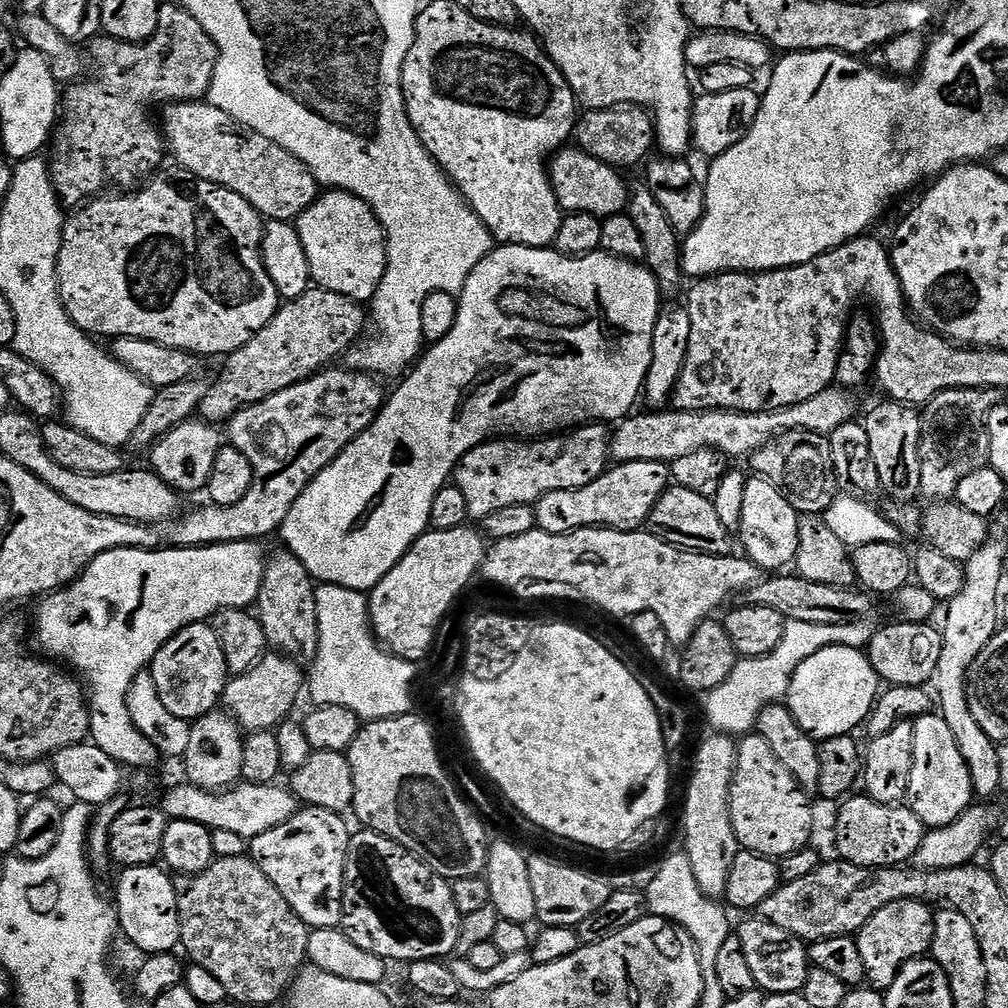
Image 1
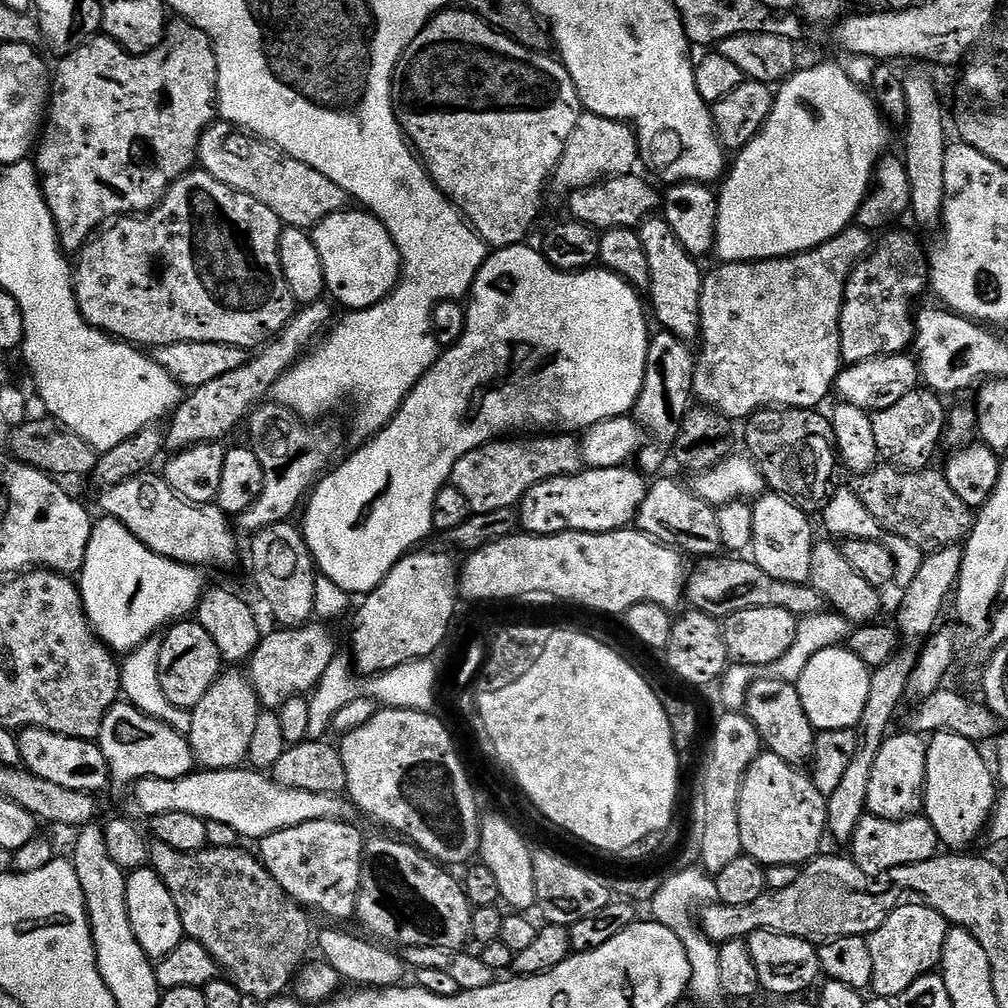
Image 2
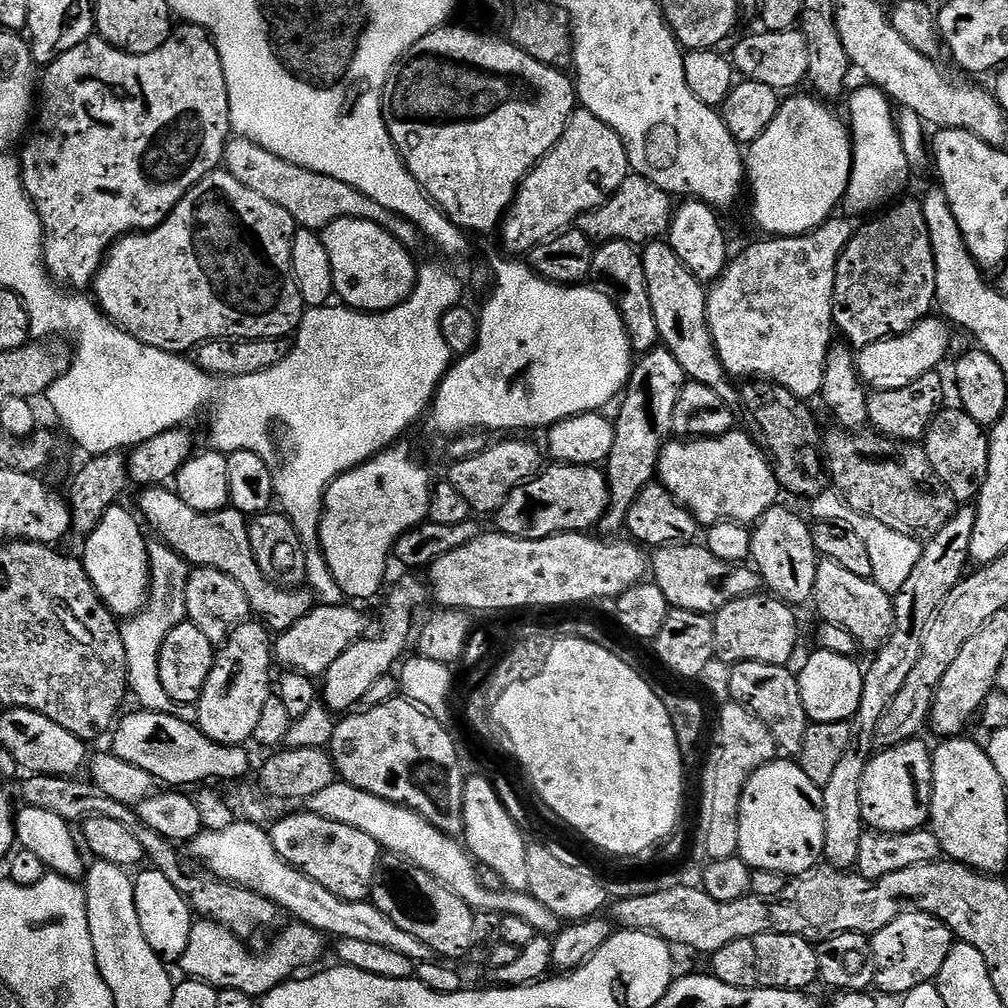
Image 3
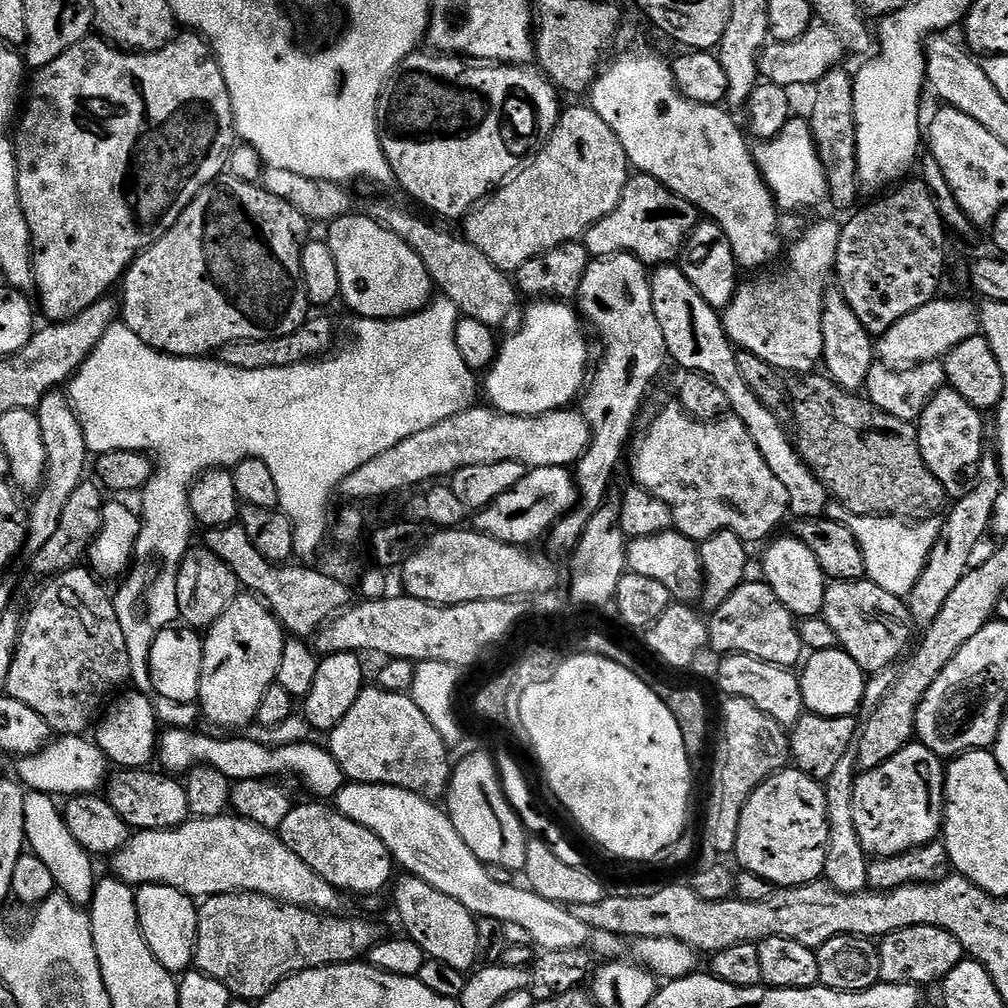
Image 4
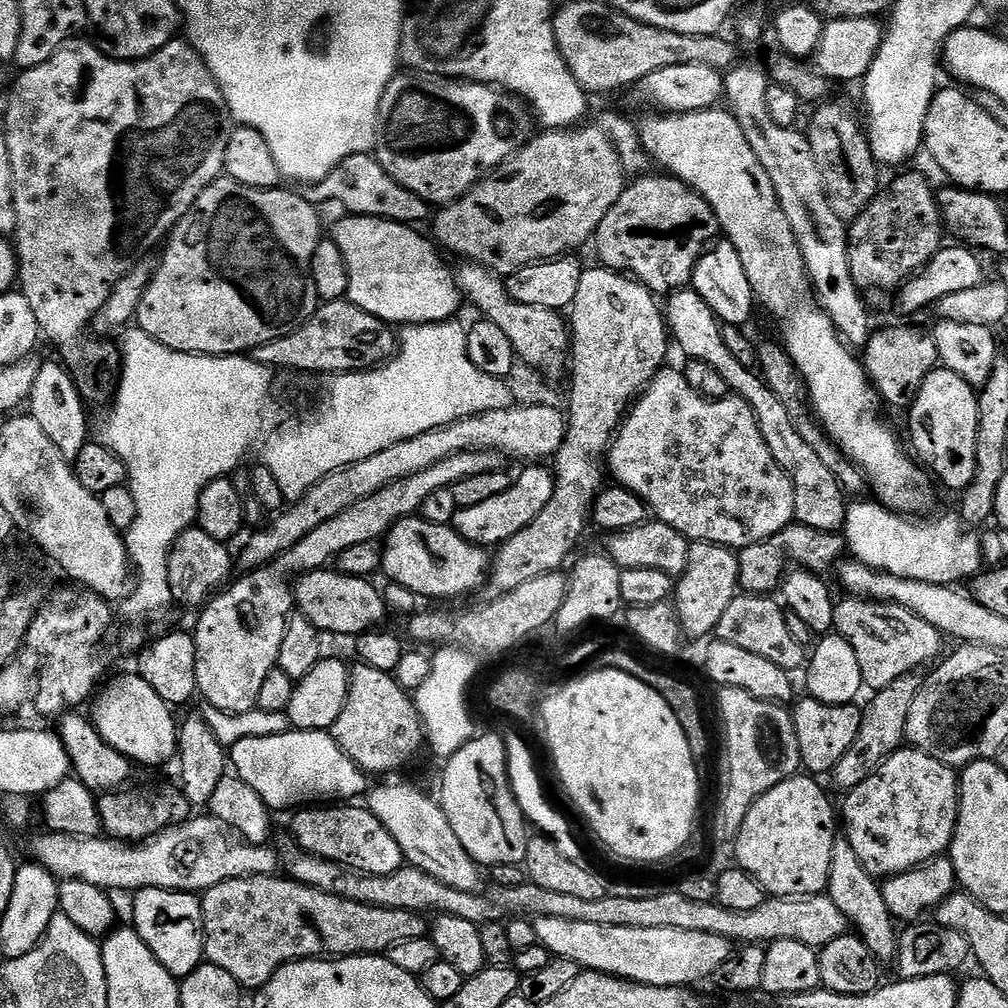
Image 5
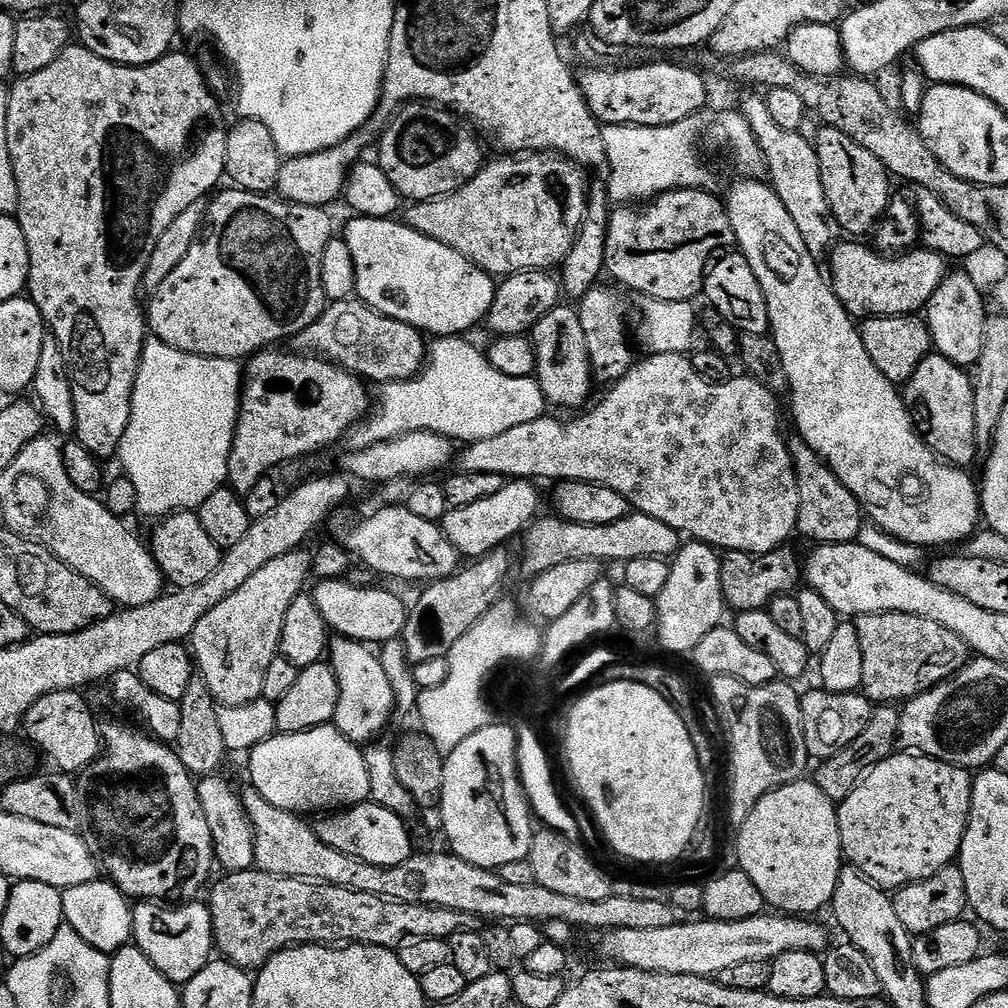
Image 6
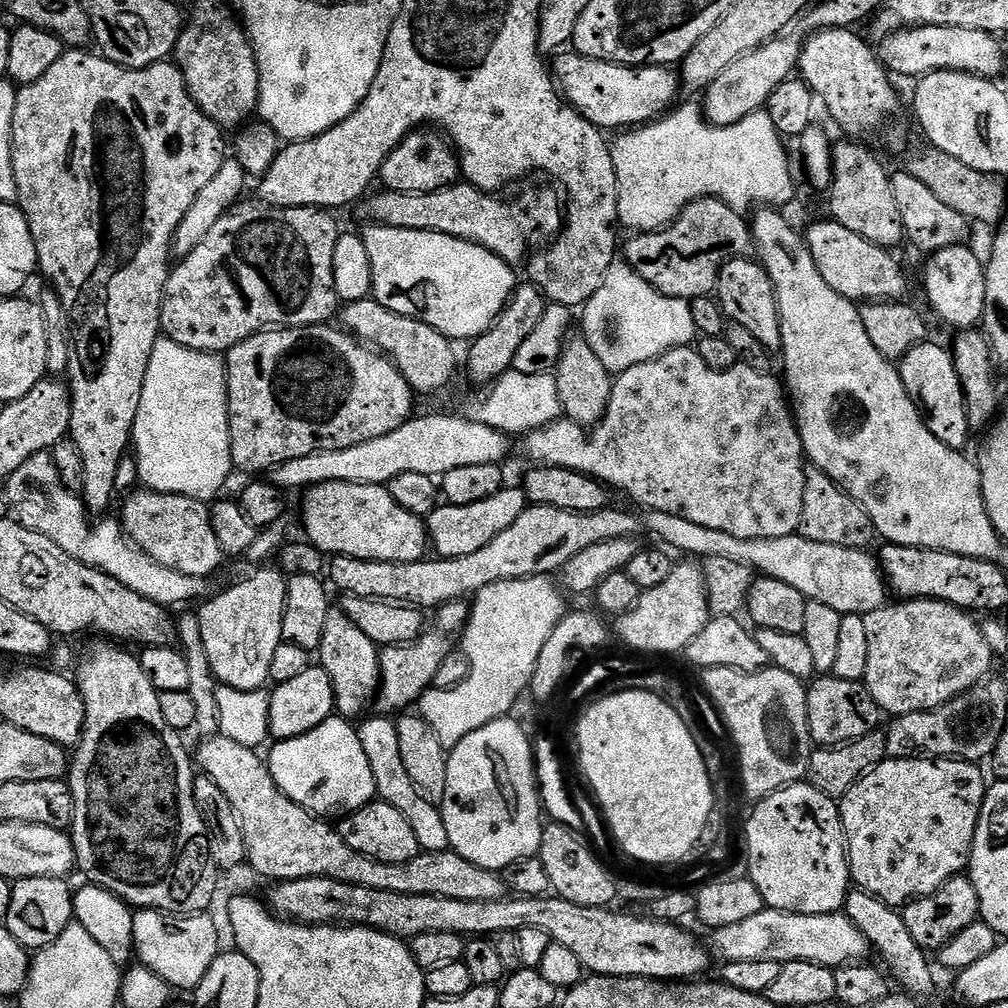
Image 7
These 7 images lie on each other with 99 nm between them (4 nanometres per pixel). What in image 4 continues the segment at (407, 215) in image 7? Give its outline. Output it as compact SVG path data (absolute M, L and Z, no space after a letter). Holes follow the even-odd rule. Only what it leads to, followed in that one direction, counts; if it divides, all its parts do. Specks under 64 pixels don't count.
M590 106L565 107L560 114L560 123L535 153L534 159L525 163L511 179L501 184L491 196L463 217L463 239L478 246L478 250L482 250L482 254L486 254L494 266L503 272L515 274L522 262L530 262L530 258L538 254L583 238L594 222L606 218L606 214L618 206L629 179L628 155L626 150L622 150L622 142L618 142L614 130L610 130L610 126L606 126L606 122L602 122L602 118L598 118Z

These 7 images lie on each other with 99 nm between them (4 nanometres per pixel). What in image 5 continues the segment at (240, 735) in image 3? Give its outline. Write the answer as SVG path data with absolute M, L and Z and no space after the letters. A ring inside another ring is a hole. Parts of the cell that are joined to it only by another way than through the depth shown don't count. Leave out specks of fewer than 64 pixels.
M470 450L450 454L450 458L442 458L442 462L434 462L434 466L426 470L418 470L418 474L402 478L378 490L378 494L370 494L370 498L362 498L362 502L354 502L350 510L342 510L338 518L330 518L330 522L322 522L318 530L310 530L302 542L290 546L290 550L271 564L249 571L237 584L229 583L223 591L213 595L203 605L200 621L194 627L196 690L201 697L205 696L207 706L226 713L248 712L256 708L262 681L276 667L282 650L282 634L286 634L288 618L294 612L294 588L290 583L293 578L331 565L346 546L358 546L361 542L376 542L387 537L395 524L417 515L422 502L426 502L430 494L451 489L462 482L462 478L505 471L504 463L506 457L502 452Z

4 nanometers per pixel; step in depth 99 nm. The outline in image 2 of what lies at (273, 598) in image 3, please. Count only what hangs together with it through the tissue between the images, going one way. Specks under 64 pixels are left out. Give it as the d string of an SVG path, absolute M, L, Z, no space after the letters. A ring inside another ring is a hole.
M141 474L130 478L126 482L118 482L114 486L103 489L99 494L101 513L112 516L134 538L141 540L154 554L179 564L190 564L201 570L207 569L207 564L212 568L232 568L240 556L240 548L236 545L237 533L234 531L233 521L226 515L215 502L210 504L192 504L184 500L165 482L163 475Z

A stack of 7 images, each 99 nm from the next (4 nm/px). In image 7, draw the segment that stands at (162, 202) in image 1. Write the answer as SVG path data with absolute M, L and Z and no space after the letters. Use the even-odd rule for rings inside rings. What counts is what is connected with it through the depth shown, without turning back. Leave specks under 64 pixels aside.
M237 203L218 222L214 222L214 227L210 229L210 234L194 246L190 255L183 257L180 264L171 269L168 273L168 281L164 287L164 301L160 307L160 330L167 339L178 342L178 346L186 346L190 350L199 352L211 352L213 354L227 354L231 348L238 346L246 338L254 334L265 331L273 326L283 326L285 328L305 328L311 324L327 324L337 315L342 301L334 290L334 246L342 234L342 228L336 225L336 220L331 211L323 208L269 208L263 203L256 204Z

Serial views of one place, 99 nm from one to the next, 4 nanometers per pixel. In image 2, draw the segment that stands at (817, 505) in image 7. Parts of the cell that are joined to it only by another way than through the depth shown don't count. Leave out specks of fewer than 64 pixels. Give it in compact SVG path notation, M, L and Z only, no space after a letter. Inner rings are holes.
M649 218L638 229L642 238L642 250L646 250L646 262L650 266L650 282L647 295L652 295L650 308L656 311L656 320L663 331L674 334L678 339L692 342L700 334L700 303L705 273L700 272L697 257L692 256L678 242L678 234L662 218Z

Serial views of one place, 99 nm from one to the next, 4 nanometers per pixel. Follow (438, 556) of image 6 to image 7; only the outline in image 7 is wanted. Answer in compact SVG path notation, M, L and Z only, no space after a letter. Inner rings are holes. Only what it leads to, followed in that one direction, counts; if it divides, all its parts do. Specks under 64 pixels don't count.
M322 482L303 493L304 532L308 543L332 556L353 556L378 562L425 559L430 541L421 517L402 510L382 484Z

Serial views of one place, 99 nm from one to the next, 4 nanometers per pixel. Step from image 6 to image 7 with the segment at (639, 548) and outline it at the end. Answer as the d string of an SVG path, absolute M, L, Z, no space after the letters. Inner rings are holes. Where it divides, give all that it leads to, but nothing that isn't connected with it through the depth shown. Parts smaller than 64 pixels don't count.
M537 504L525 508L522 514L518 514L518 518L514 518L511 526L506 526L506 530L502 530L502 534L498 534L498 538L494 538L494 542L490 542L486 546L482 546L482 550L474 550L474 554L466 554L462 558L446 558L441 556L439 558L425 558L423 560L415 560L414 562L378 562L377 560L363 560L362 558L354 558L353 556L332 556L330 560L330 572L332 568L332 580L341 588L341 593L357 596L358 598L366 598L367 600L391 600L401 606L411 606L421 610L435 610L443 604L449 604L455 600L463 598L475 597L477 592L482 591L486 586L497 584L499 580L521 580L527 576L547 576L549 574L556 574L563 569L566 562L570 562L570 558L574 558L574 554L578 554L581 550L586 550L586 546L594 546L594 542L610 542L614 538L626 538L627 536L635 537L636 531L642 528L642 520L635 516L632 512L623 512L620 508L609 506L598 510L597 512L571 512L570 510L562 510L555 508L549 504Z

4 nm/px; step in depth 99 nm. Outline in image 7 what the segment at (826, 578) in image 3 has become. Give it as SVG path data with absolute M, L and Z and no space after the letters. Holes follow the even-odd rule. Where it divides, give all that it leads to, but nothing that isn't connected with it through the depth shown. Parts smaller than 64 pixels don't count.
M909 600L885 603L884 607L866 612L866 639L870 642L870 658L866 662L863 683L870 690L874 702L878 702L881 713L889 717L905 716L925 712L942 706L954 697L969 692L975 684L989 675L994 653L986 642L984 629L975 624L973 617L964 609L941 600Z

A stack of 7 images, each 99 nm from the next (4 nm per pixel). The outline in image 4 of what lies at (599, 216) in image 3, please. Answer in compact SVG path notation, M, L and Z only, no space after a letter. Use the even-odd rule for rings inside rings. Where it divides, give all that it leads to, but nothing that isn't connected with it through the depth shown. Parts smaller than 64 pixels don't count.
M636 174L624 187L618 206L606 218L594 222L582 238L589 257L609 256L628 252L643 264L663 266L673 263L681 255L689 234L701 223L701 213L689 200L674 194L653 176Z

